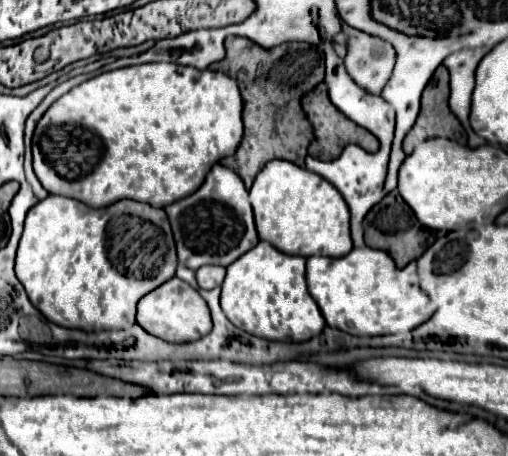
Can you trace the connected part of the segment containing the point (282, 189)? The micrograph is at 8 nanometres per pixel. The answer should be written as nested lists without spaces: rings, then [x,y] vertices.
[[[270,160],[258,172],[258,176],[249,190],[249,200],[254,208],[256,230],[260,234],[260,240],[272,242],[280,252],[286,252],[292,256],[304,256],[304,258],[316,256],[316,254],[328,256],[328,258],[340,258],[352,250],[348,204],[342,198],[342,194],[316,172],[310,172],[310,170],[300,168],[286,160]]]

